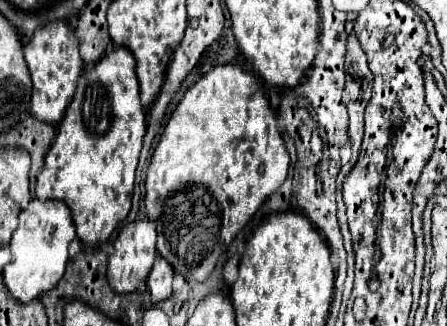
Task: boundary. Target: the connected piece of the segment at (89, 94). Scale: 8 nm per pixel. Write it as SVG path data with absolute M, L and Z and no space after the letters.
M117 46L113 52L103 56L89 74L81 74L75 98L59 124L57 138L45 156L45 166L37 176L37 198L47 202L51 198L65 202L71 208L73 222L81 244L95 248L99 240L107 240L119 222L125 220L131 208L131 192L135 168L145 136L145 112L141 106L141 92L135 74L133 54Z

